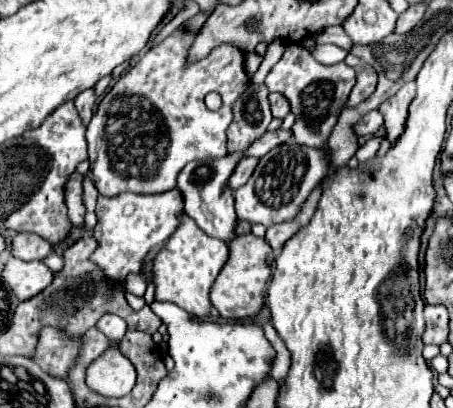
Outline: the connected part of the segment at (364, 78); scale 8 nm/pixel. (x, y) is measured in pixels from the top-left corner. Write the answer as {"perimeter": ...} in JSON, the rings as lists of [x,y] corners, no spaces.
{"perimeter":[[[364,65],[358,73],[358,83],[352,89],[352,95],[348,99],[348,107],[356,107],[358,103],[362,103],[364,99],[368,99],[372,95],[372,91],[378,85],[378,73],[376,69],[372,69],[370,65]]]}

